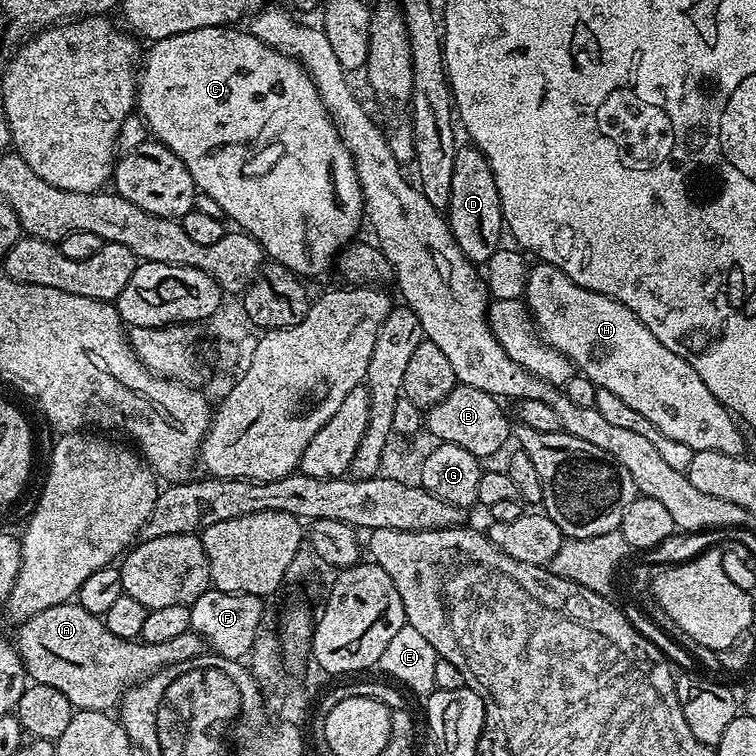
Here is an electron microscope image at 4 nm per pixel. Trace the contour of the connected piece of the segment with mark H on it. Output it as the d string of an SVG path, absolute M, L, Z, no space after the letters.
M543 262L533 263L529 267L528 281L526 282L523 299L526 301L528 311L531 312L532 318L536 322L536 331L544 337L550 347L562 354L566 354L566 358L570 358L575 371L586 378L590 378L590 382L594 382L597 388L605 388L610 390L610 394L618 394L618 398L622 398L622 402L626 402L626 406L631 406L633 410L638 410L638 414L642 414L642 418L647 418L649 422L654 422L654 426L658 426L658 430L662 430L662 434L666 434L666 438L674 438L674 442L683 442L685 446L690 446L693 452L714 450L718 454L745 455L746 436L743 431L740 433L741 425L738 423L737 417L729 412L722 402L718 402L718 398L714 398L714 394L710 394L706 382L702 382L702 378L698 378L698 370L694 370L691 360L678 358L678 354L674 354L674 350L669 350L666 346L662 346L662 342L658 342L658 338L654 338L654 334L650 334L650 330L646 330L644 323L629 308L622 306L622 302L618 302L606 294L598 294L594 290L579 288L560 268L555 268L553 264Z

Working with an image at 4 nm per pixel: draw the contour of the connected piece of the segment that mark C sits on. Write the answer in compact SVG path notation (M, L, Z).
M236 26L186 30L186 34L174 34L170 38L155 41L142 60L142 71L136 86L136 108L147 122L149 133L167 148L174 150L174 154L178 154L182 162L186 162L186 170L190 170L190 178L194 178L197 189L214 198L214 202L222 206L225 217L229 221L232 219L236 223L233 225L239 231L256 239L269 261L286 266L301 278L320 276L327 268L333 267L336 257L340 255L340 249L357 239L356 231L359 230L360 224L362 228L364 199L360 193L358 174L352 165L352 155L350 150L346 150L334 122L329 118L326 106L308 76L308 71L293 56L274 50L266 42L254 38L251 31L239 32L240 30Z

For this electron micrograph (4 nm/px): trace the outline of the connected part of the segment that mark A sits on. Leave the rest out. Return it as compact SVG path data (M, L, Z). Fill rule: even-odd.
M75 602L50 606L42 614L23 621L14 635L24 671L37 684L54 686L54 690L70 698L73 709L111 713L129 688L136 687L160 669L198 658L209 651L208 643L197 632L178 634L170 642L146 644L114 638L106 630L103 619L90 610L82 610Z

